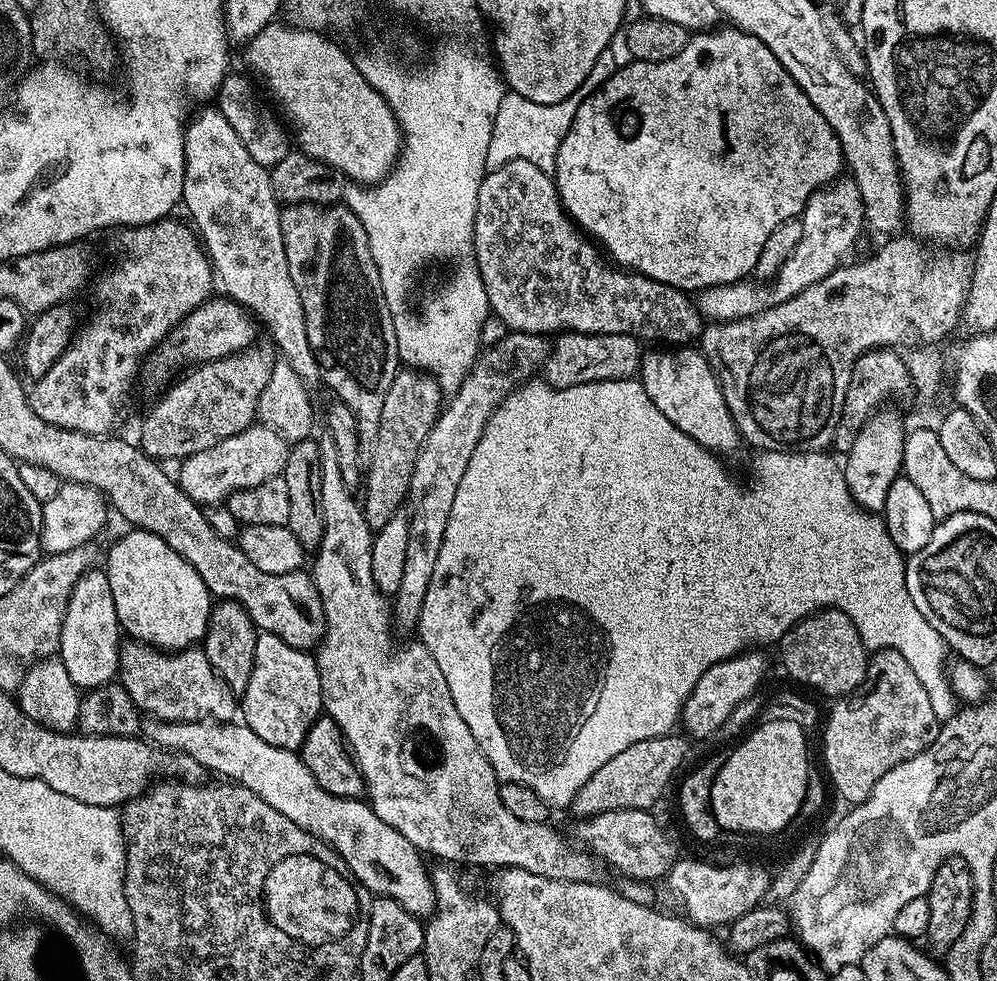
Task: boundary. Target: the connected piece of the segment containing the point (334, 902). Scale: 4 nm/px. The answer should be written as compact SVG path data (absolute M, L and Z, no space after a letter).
M300 856L300 860L284 860L272 876L267 876L263 896L272 896L276 904L264 904L264 910L272 924L294 939L304 936L304 940L328 940L328 936L340 936L340 932L352 924L352 912L356 912L356 897L352 894L353 891L336 872L328 872L324 864L316 864L316 860L304 860L304 856Z

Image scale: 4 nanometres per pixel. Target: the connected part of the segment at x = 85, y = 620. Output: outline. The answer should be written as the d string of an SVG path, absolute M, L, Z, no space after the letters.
M85 571L79 582L73 586L64 611L58 659L80 690L100 688L117 679L121 643L122 629L118 610L114 610L114 594L110 594L107 571Z

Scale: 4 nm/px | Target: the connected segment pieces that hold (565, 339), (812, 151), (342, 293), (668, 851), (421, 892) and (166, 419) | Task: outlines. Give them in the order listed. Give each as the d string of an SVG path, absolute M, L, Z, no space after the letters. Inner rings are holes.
M566 332L557 335L555 340L548 359L542 365L543 379L554 388L578 386L599 380L631 380L640 371L642 344L635 336Z
M716 26L709 31L697 31L689 35L686 46L682 46L674 58L666 58L662 62L632 60L628 65L625 63L605 82L604 87L590 94L578 108L569 133L558 147L554 179L569 218L603 249L613 265L695 294L702 288L736 284L739 280L751 277L756 270L758 254L762 254L762 246L766 246L766 238L770 238L770 234L774 234L774 229L782 226L782 222L797 219L808 199L819 188L839 177L844 167L844 151L830 122L826 122L826 118L814 110L810 98L806 98L798 82L786 74L782 62L778 62L778 58L774 58L774 54L770 54L770 50L766 50L758 38L741 32L739 28ZM688 56L700 56L700 72L708 87L708 96L700 100L704 108L696 108L695 98L688 93Z
M307 202L289 204L281 207L280 225L290 278L294 278L294 286L298 286L302 314L306 314L306 338L310 338L323 383L328 383L329 390L336 395L333 397L354 414L358 422L360 455L367 458L372 455L374 438L378 438L378 422L382 422L382 406L386 403L390 382L394 382L401 363L394 322L382 294L382 282L378 278L376 260L370 254L366 230L351 207L343 203L331 206Z
M643 808L638 810L614 810L579 821L575 839L585 849L591 851L597 861L609 864L616 872L621 872L628 880L653 882L667 877L668 871L678 859L676 848L665 829L659 828L650 813Z
M145 719L142 724L142 732L145 737L156 747L165 749L170 752L185 752L190 758L194 758L194 762L198 762L209 773L217 772L217 777L223 778L228 782L238 782L240 787L249 788L254 794L258 794L258 798L262 798L262 802L266 802L270 806L274 806L274 810L278 810L278 814L286 814L286 818L290 818L290 822L294 822L294 826L298 826L302 831L306 831L311 836L318 836L325 844L329 844L341 858L346 862L346 866L352 871L352 877L356 879L361 889L372 891L376 896L389 896L394 898L394 902L398 902L406 910L410 910L410 914L414 914L417 918L427 918L432 915L432 911L436 908L436 891L432 885L432 877L429 869L424 869L425 857L409 842L403 834L398 834L398 830L394 830L394 826L389 826L387 822L382 822L382 818L378 818L378 814L374 814L372 805L363 799L351 800L350 798L338 798L334 794L330 794L326 790L322 790L322 786L318 786L318 782L314 782L314 774L310 774L310 770L305 766L303 760L300 759L296 752L291 752L285 748L278 746L270 746L270 742L262 742L262 738L258 738L258 734L254 734L254 730L250 730L248 725L243 722L217 722L214 720L199 720L198 722L170 722L169 720Z
M257 342L233 356L205 360L204 363L195 365L189 371L193 371L189 376L182 377L180 381L177 379L163 393L165 396L145 414L144 421L140 424L139 448L157 462L168 459L180 462L190 454L198 454L198 450L210 450L210 446L218 446L218 442L226 442L226 438L234 438L234 434L251 428L257 419L256 404L260 401L262 390L266 390L266 382L270 380L277 359L278 353L271 343Z

